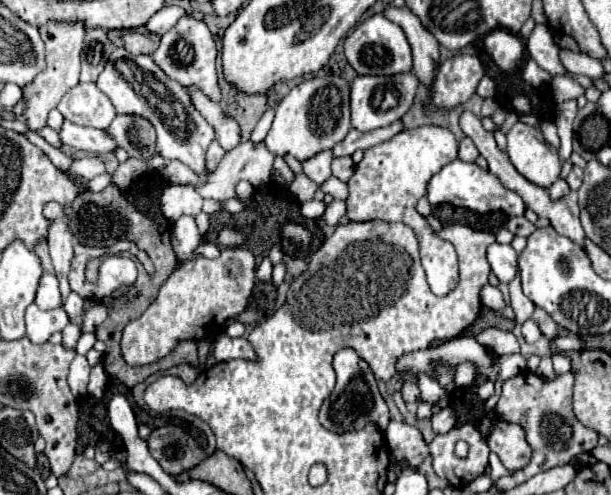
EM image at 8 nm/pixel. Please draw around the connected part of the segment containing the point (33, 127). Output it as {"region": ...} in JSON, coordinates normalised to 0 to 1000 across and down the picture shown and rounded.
{"region":[[[80,42],[64,55],[64,71],[74,87],[74,143],[38,176],[38,236],[44,240],[44,261],[64,269],[77,253],[77,232],[87,216],[93,216],[103,188],[129,168],[129,111],[139,79],[139,46],[136,42]]]}

